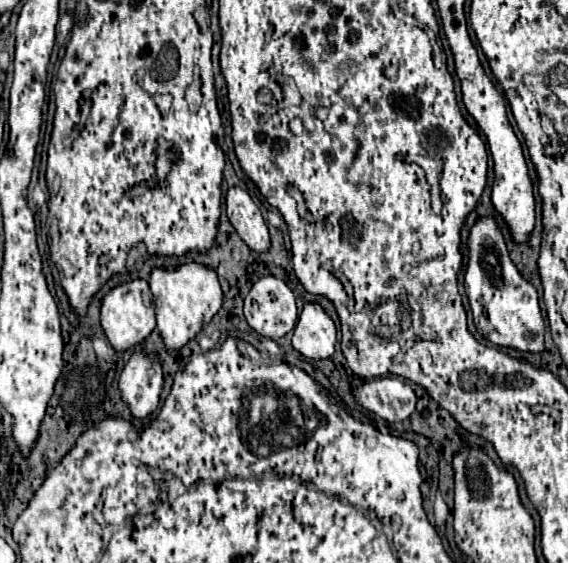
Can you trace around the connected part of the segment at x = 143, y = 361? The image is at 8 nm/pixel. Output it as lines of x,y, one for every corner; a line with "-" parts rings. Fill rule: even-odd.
134,352
120,374
120,392
132,414
148,416
160,402
164,386
164,370
158,354

